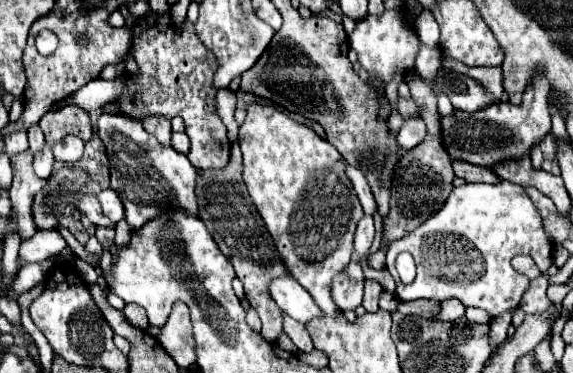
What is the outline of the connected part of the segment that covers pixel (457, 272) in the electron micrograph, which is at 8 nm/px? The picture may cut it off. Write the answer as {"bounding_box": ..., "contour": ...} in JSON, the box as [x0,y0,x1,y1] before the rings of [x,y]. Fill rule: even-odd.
{"bounding_box":[387,182,553,318],"contour":[[[509,182],[463,184],[459,188],[453,188],[449,200],[445,202],[445,206],[435,216],[431,216],[427,222],[423,222],[411,234],[389,244],[387,270],[395,278],[395,284],[397,284],[395,294],[397,294],[399,300],[419,300],[419,298],[423,298],[423,300],[443,302],[443,300],[449,300],[449,298],[457,298],[465,306],[483,308],[483,310],[487,310],[489,316],[495,318],[495,316],[499,316],[507,310],[517,308],[523,292],[529,286],[529,278],[519,274],[511,266],[511,258],[517,256],[517,254],[531,256],[533,262],[537,264],[537,268],[541,268],[541,270],[547,270],[553,264],[553,244],[545,238],[541,216],[539,216],[537,208],[533,206],[531,198],[527,196],[525,188],[509,184]],[[401,252],[409,252],[415,258],[415,264],[417,264],[417,276],[411,284],[401,284],[397,270],[395,270],[395,258]]]}

